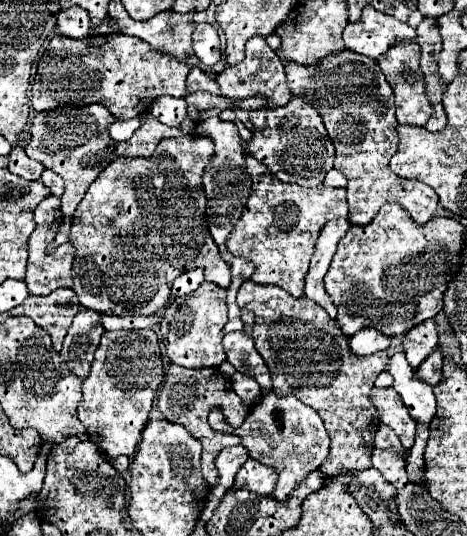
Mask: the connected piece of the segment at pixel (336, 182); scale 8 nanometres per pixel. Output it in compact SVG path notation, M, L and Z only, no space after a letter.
M332 168L332 170L326 174L324 184L326 184L328 188L346 188L348 180L344 178L344 174L342 174L342 172L338 172L338 170L334 170L334 168Z

